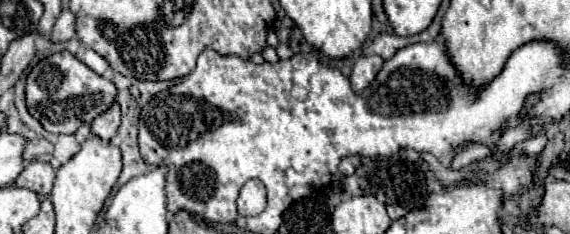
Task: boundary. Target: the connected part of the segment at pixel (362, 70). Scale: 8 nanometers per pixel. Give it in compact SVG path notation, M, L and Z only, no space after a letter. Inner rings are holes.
M362 55L356 59L356 63L352 67L352 75L350 75L350 81L352 81L352 87L356 93L360 93L362 89L366 89L372 83L372 79L380 71L382 63L384 63L384 59L378 55Z

